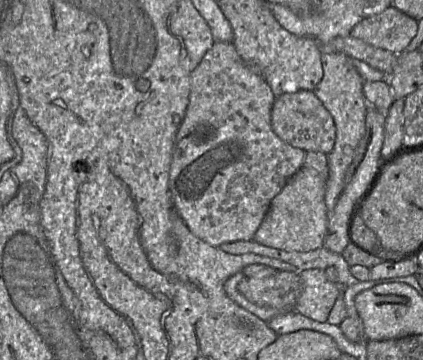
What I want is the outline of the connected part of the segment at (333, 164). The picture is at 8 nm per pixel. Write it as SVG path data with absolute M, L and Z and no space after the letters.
M321 53L321 64L322 64L322 69L323 69L323 75L322 75L322 79L319 82L319 84L313 89L314 95L320 100L320 102L322 103L324 108L330 113L330 115L334 121L335 128L336 128L336 137L335 137L333 149L331 150L331 152L329 154L327 154L328 178L326 180L326 191L325 191L325 196L324 196L324 201L325 201L325 205L326 205L327 211L328 211L328 221L329 221L329 212L333 212L334 207L336 205L336 202L342 192L345 175L346 175L347 170L353 160L355 149L365 133L365 116L366 116L366 111L367 111L369 105L368 105L368 103L364 97L364 94L363 94L363 84L365 81L385 81L388 83L388 76L385 73L383 73L382 71L379 71L377 69L372 68L371 66L367 65L366 63L364 63L362 61L352 60L352 59L353 58L349 58L346 55L340 54L340 53L339 54Z

